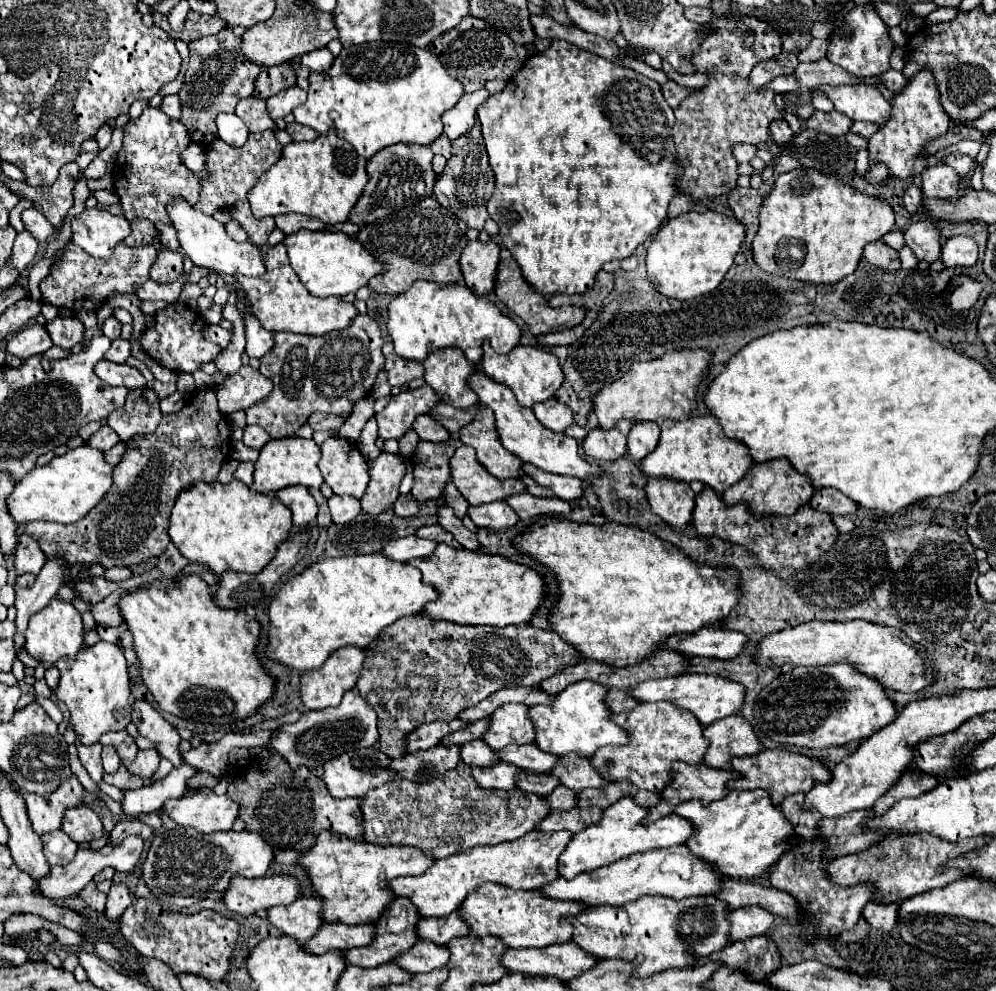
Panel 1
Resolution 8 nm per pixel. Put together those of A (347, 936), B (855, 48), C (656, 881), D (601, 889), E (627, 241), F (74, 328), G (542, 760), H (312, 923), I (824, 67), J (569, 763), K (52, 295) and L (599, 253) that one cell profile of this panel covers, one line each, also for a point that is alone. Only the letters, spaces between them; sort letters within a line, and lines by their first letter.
A
B
C D
E L
F
G
H
I
J
K

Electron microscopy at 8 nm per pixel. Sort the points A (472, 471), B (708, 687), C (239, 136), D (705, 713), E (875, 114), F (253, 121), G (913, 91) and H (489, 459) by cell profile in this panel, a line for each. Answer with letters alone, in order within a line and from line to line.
A
B D
C
E
F
G
H

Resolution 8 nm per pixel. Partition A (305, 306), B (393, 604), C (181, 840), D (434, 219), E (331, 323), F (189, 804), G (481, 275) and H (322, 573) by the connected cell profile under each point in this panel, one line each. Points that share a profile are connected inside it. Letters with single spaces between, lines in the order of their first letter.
A E
B H
C
D
F
G

